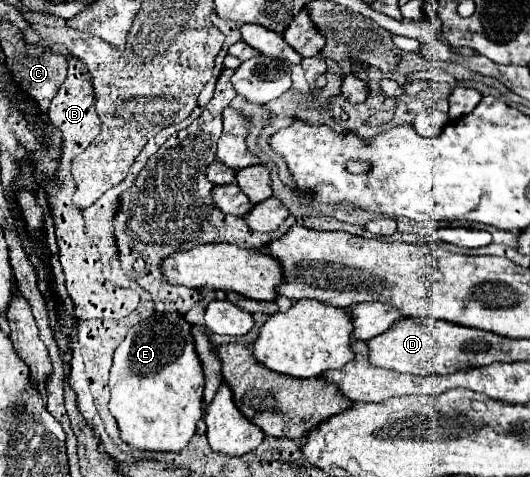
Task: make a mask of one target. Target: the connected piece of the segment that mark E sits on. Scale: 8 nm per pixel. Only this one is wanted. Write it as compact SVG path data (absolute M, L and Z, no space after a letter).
M177 313L153 315L143 321L139 329L131 329L123 343L115 349L111 377L109 411L117 421L121 441L133 449L177 453L195 435L195 425L203 417L203 371L193 347L191 325Z

